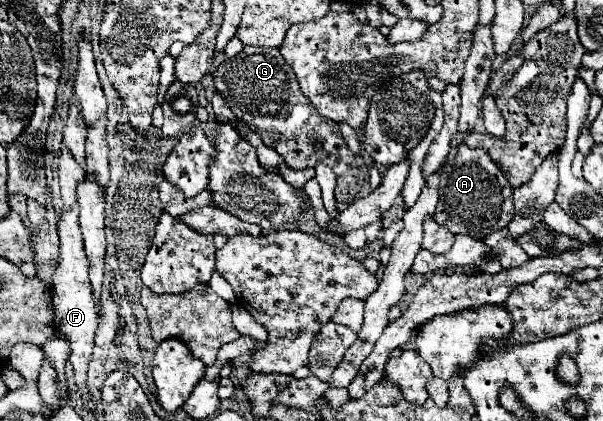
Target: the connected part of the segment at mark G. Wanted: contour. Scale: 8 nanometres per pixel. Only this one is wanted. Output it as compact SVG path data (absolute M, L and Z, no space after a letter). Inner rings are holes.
M244 46L244 50L224 60L214 72L214 88L224 96L230 110L246 122L260 140L282 154L292 170L316 168L320 162L336 174L336 202L350 204L362 190L368 166L360 154L352 154L346 146L336 122L330 122L314 110L314 104L302 94L292 68L286 64L278 48Z

